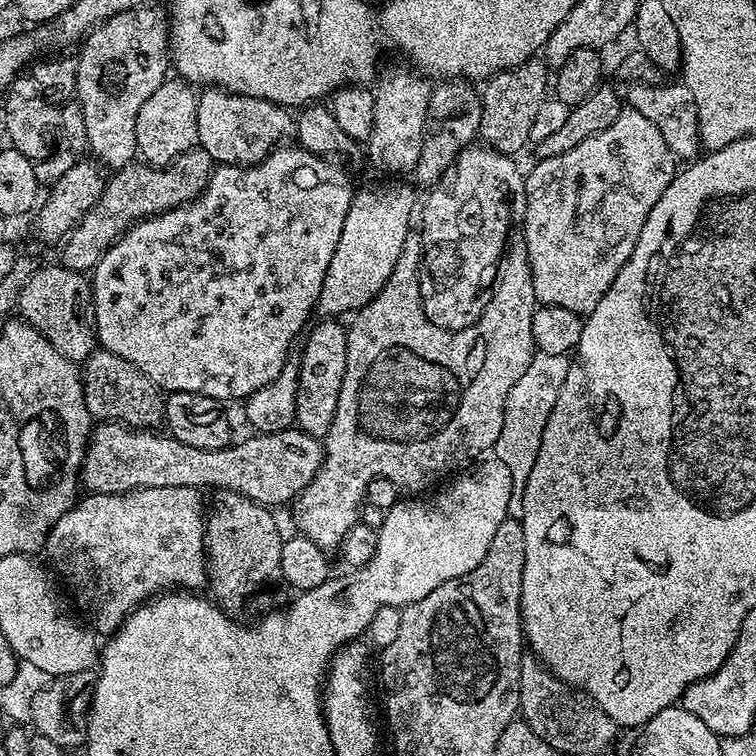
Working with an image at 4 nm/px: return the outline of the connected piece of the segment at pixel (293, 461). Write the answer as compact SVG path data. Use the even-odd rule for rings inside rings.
M100 422L93 427L92 435L88 437L88 449L84 452L84 462L82 465L82 484L89 493L95 494L101 492L102 494L114 494L115 492L129 492L135 488L153 488L154 486L186 486L187 488L194 488L197 490L205 490L204 488L212 488L211 490L227 490L230 492L238 492L250 498L255 504L263 504L265 506L273 506L272 504L291 505L299 496L300 491L305 488L308 483L318 474L318 470L324 461L324 446L317 437L301 432L295 426L282 429L280 432L265 432L263 434L252 434L249 440L244 440L233 443L227 448L219 448L218 450L198 450L194 446L186 446L186 442L178 442L171 434L163 434L156 430L137 430L128 427L126 424L119 422Z

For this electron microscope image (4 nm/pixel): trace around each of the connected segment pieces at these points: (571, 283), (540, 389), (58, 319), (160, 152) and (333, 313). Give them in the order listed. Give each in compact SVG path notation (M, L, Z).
M624 106L621 107L618 118L614 118L614 126L606 126L606 130L602 130L602 134L594 134L594 138L586 138L586 142L578 142L578 146L574 146L574 150L566 150L562 154L551 156L545 160L537 159L535 163L536 165L524 176L524 207L522 209L522 215L524 215L522 235L526 242L526 254L534 282L534 294L540 304L562 306L565 310L574 310L581 314L590 313L594 310L594 306L598 306L598 302L602 302L602 294L606 294L606 290L610 290L614 278L618 278L618 274L622 270L622 266L626 266L630 254L634 254L634 246L642 234L642 226L646 226L646 218L650 218L650 210L654 210L654 202L658 202L658 198L662 198L662 194L666 194L666 186L670 186L670 182L676 177L678 161L673 156L670 146L666 146L666 138L662 138L662 134L658 134L658 126L654 126L654 122L650 122L650 118L638 114L638 110Z
M537 352L530 358L530 366L522 370L522 378L518 378L518 382L514 382L514 387L508 391L502 418L502 434L498 434L494 456L495 459L506 462L506 470L510 470L513 513L520 514L524 511L524 487L530 478L530 470L534 470L534 462L538 462L542 434L546 430L546 422L550 422L550 410L554 410L554 402L558 402L562 382L566 382L569 363L568 356Z
M53 262L49 266L41 266L38 274L22 286L22 294L18 305L21 317L34 330L38 330L48 339L50 346L58 350L66 359L83 362L97 351L96 315L92 305L92 282L83 272L75 272Z
M168 78L142 102L136 123L136 151L139 159L155 168L165 168L182 153L197 147L198 114L196 113L197 93L193 85L179 79Z
M380 184L362 191L359 189L353 195L342 235L330 260L323 288L319 292L319 301L314 309L319 317L334 318L342 316L342 313L348 310L359 311L381 292L382 286L386 284L387 278L390 278L390 273L394 270L395 263L398 262L405 238L408 237L413 208L414 192L406 184Z

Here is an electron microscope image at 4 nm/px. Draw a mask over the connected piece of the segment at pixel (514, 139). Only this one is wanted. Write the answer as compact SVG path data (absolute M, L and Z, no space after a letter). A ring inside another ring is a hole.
M529 58L522 64L515 64L512 68L504 68L501 72L496 72L488 77L480 92L480 109L482 118L480 119L479 139L487 147L500 152L503 156L515 157L516 152L520 152L524 147L529 147L530 126L534 123L534 118L538 114L538 106L546 98L546 91L550 88L550 69L543 59Z

